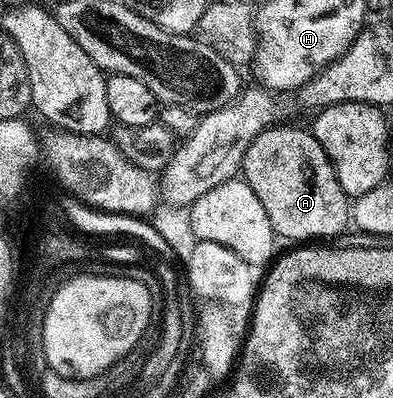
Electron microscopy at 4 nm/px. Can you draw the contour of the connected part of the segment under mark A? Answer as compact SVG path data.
M274 125L259 133L251 145L247 146L246 156L243 157L240 174L243 176L245 183L251 185L251 189L255 189L255 197L259 197L263 209L267 212L267 221L271 221L273 226L273 234L285 239L297 239L293 241L305 241L301 239L329 239L332 235L337 235L346 226L351 223L351 199L345 195L343 187L339 185L339 177L335 177L335 169L331 165L331 161L327 157L327 153L323 153L323 145L319 145L319 141L315 141L312 130L301 127L283 127L284 125Z

